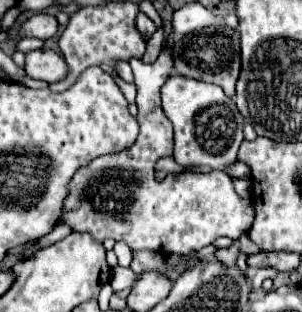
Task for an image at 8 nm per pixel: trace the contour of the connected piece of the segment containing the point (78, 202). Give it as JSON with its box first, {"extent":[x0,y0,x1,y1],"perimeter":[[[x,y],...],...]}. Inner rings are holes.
{"extent":[61,50,255,254],"perimeter":[[[163,50],[155,64],[143,64],[137,58],[129,60],[135,76],[137,87],[136,104],[139,106],[139,138],[137,142],[121,152],[121,154],[107,154],[101,158],[95,158],[89,166],[83,170],[77,170],[77,176],[73,176],[73,182],[69,184],[69,198],[65,200],[65,218],[61,224],[69,224],[75,232],[89,232],[97,240],[113,238],[123,240],[129,244],[131,250],[155,250],[163,254],[189,254],[191,250],[201,250],[209,246],[219,236],[227,236],[231,240],[237,240],[241,234],[249,230],[255,218],[255,210],[249,200],[243,200],[235,194],[233,182],[227,174],[221,172],[205,172],[205,174],[169,174],[161,184],[155,180],[155,162],[161,156],[173,154],[173,126],[169,118],[165,118],[161,110],[159,90],[165,80],[169,78],[173,70],[171,56]]]}

